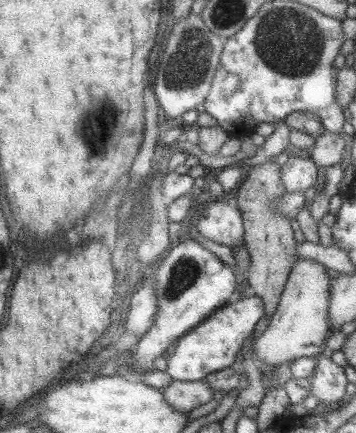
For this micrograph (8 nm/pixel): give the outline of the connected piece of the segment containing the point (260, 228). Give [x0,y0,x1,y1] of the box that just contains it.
[233,160,296,316]

